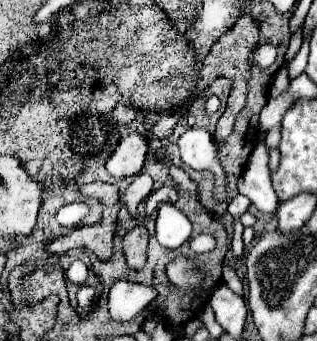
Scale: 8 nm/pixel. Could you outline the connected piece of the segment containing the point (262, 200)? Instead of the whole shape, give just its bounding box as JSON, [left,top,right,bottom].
[237,142,277,214]

